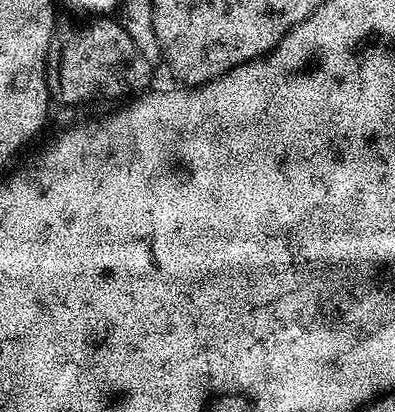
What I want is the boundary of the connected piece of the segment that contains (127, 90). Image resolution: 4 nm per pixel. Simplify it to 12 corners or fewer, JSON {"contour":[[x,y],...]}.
{"contour":[[118,19],[47,65],[52,101],[143,94],[153,65]]}

